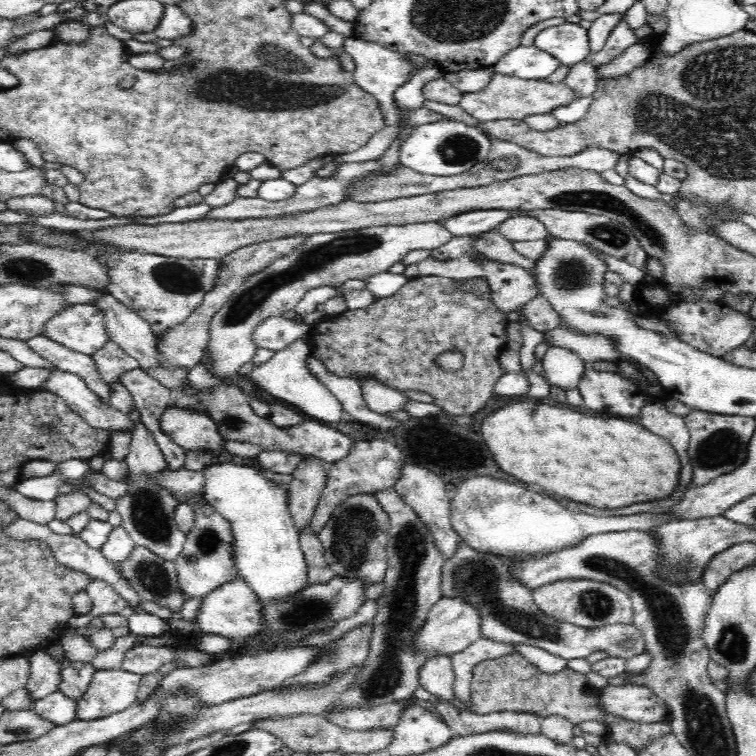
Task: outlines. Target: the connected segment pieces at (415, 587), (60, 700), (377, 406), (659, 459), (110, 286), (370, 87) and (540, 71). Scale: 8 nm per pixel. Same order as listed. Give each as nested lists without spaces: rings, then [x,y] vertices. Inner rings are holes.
[[[394,487],[378,490],[375,497],[390,517],[387,541],[387,569],[384,590],[375,599],[377,612],[371,623],[373,635],[368,659],[354,680],[354,686],[342,694],[330,713],[343,709],[381,706],[413,698],[421,686],[420,670],[424,663],[438,654],[434,651],[416,651],[414,636],[426,622],[430,608],[442,598],[442,566],[445,559],[435,545],[434,537],[418,515],[395,491]]]
[[[60,690],[36,701],[31,708],[34,713],[57,726],[64,726],[78,720],[78,700],[64,696]]]
[[[373,378],[358,380],[368,408],[378,414],[392,414],[404,410],[404,404],[410,402],[402,392],[388,388]]]
[[[531,398],[526,402],[502,406],[486,416],[482,424],[482,436],[504,472],[516,476],[522,482],[540,484],[544,492],[594,506],[606,513],[630,504],[664,500],[674,494],[680,482],[681,460],[676,449],[666,438],[626,418],[586,416],[578,411]]]
[[[138,252],[93,253],[93,256],[108,268],[106,290],[146,320],[157,339],[164,338],[170,328],[180,326],[190,318],[204,295],[215,287],[220,269],[218,259],[187,260]]]
[[[355,34],[346,38],[341,49],[348,52],[356,61],[356,70],[353,71],[356,84],[378,99],[386,125],[395,125],[397,123],[397,105],[393,94],[397,88],[412,78],[412,73],[410,73],[412,72],[412,62],[403,53],[384,48],[375,42],[362,40]]]
[[[516,46],[493,65],[496,72],[526,80],[540,81],[552,74],[561,62],[556,57],[532,46]]]

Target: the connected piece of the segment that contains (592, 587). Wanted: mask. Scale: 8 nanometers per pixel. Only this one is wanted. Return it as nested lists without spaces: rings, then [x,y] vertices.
[[[558,580],[532,590],[534,602],[542,612],[556,621],[594,628],[604,625],[633,622],[633,602],[631,598],[616,586],[596,580]]]

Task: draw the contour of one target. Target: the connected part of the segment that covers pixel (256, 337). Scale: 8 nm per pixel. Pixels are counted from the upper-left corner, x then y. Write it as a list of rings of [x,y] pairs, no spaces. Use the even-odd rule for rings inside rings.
[[[283,316],[268,318],[258,324],[253,334],[253,344],[257,348],[268,348],[278,352],[290,346],[290,341],[295,334],[290,320]]]

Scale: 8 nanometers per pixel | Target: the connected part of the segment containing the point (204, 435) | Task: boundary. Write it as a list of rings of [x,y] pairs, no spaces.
[[[168,406],[160,416],[160,428],[185,451],[206,450],[217,454],[214,465],[228,462],[242,465],[259,464],[257,457],[242,458],[222,451],[225,440],[208,413]]]

